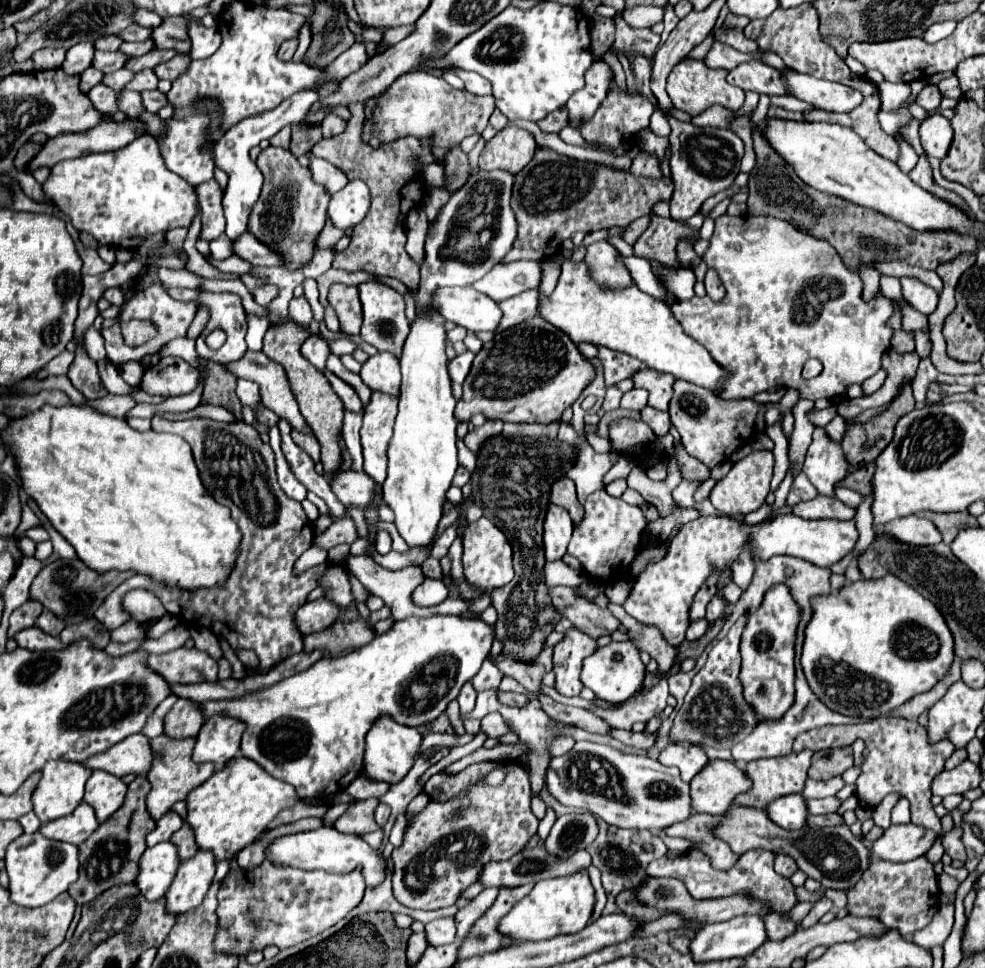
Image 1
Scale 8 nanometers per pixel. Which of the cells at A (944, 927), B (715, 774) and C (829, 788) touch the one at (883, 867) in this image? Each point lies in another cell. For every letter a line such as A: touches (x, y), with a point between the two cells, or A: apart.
A: touches (928, 923)
B: apart
C: apart

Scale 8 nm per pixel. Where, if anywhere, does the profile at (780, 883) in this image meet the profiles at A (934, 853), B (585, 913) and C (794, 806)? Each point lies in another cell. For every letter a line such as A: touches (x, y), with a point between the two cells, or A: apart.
A: apart
B: apart
C: apart

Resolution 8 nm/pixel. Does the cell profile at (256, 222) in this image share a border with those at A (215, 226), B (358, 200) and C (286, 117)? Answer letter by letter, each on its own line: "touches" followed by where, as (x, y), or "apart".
A: apart
B: touches (328, 205)
C: touches (259, 194)

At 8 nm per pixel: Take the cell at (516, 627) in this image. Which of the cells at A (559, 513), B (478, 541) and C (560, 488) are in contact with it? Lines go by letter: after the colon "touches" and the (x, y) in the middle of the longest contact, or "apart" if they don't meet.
A: touches (542, 533)
B: touches (512, 551)
C: touches (551, 486)

